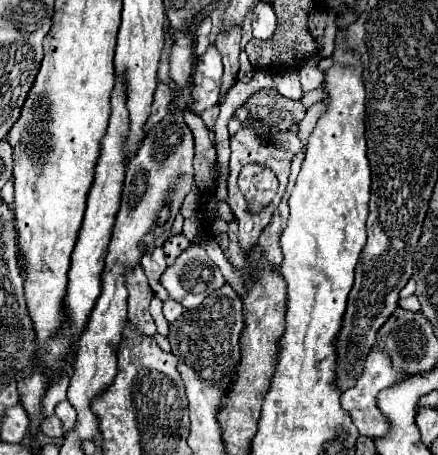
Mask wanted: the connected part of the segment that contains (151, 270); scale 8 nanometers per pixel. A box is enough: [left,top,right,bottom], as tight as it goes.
[140,248,169,301]

